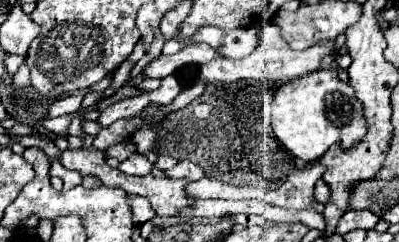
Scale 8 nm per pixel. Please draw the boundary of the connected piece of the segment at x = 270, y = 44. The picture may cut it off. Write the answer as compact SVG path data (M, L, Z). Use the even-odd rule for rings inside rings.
M264 24L260 28L260 34L258 34L258 44L256 48L252 50L250 56L242 58L242 60L216 60L212 64L206 64L200 68L200 78L208 84L218 84L218 82L236 82L240 78L256 78L256 80L282 80L282 82L288 82L288 80L294 80L294 78L300 78L304 74L310 74L314 70L320 70L322 68L322 58L324 54L328 52L330 48L328 46L322 46L322 44L316 44L316 46L310 46L308 50L302 50L302 52L294 52L288 48L286 42L282 42L280 36L272 34L272 24Z

